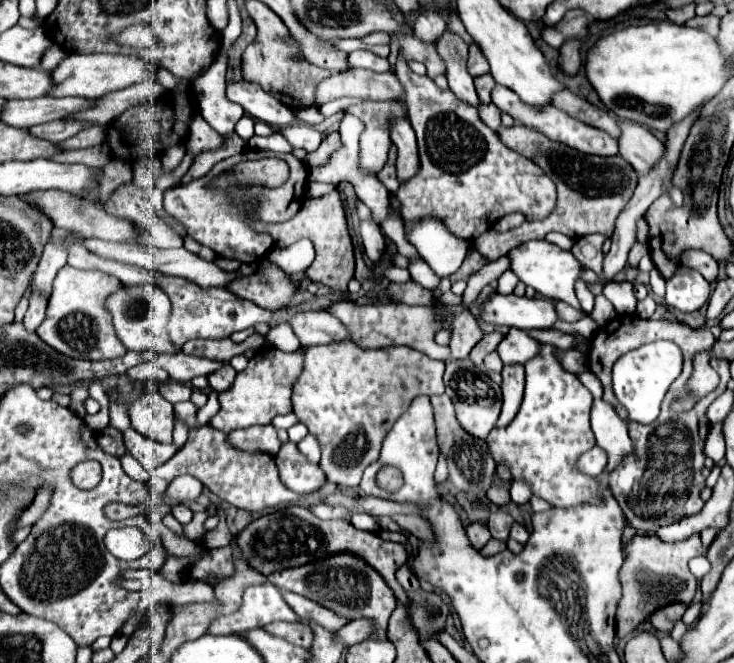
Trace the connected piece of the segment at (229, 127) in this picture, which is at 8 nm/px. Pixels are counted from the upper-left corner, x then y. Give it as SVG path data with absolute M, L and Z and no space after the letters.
M220 53L207 73L201 75L193 85L203 119L221 135L233 133L235 123L245 115L239 105L231 103L225 97L225 89L221 89L221 77L225 77L227 73L228 61L228 54Z

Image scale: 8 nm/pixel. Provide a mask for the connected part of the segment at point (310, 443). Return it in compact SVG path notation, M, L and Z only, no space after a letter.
M307 435L301 443L297 443L297 449L303 453L303 457L305 457L309 463L317 463L317 461L319 461L321 449L319 449L317 439L313 439L313 435Z

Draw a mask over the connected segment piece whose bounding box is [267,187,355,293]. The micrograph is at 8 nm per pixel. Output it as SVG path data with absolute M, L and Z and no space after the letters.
M335 187L325 197L305 199L301 203L299 213L291 221L281 223L281 225L269 225L267 231L275 239L275 245L279 245L279 247L295 243L301 237L309 237L309 241L315 245L315 261L305 269L305 275L311 281L321 281L323 285L337 287L337 291L345 293L347 283L355 271L355 253L353 253L353 241L351 241L351 235L347 229L341 191L343 191L341 187Z

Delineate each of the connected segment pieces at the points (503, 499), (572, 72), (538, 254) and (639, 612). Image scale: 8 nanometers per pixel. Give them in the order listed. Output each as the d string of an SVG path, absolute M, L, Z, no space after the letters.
M493 487L493 489L489 489L489 501L493 503L493 505L505 505L507 501L509 501L509 493L507 491L503 491L501 487Z
M567 41L559 49L559 67L567 77L575 77L581 67L579 45L581 45L581 41Z
M543 239L543 241L521 243L521 247L513 247L513 251L507 253L507 257L509 257L509 269L519 277L519 281L533 287L537 293L541 293L547 299L565 301L583 312L573 291L575 281L581 277L581 263L573 257L571 251L561 251L557 245Z
M637 535L627 547L627 559L621 567L623 597L617 609L617 637L625 637L627 633L631 633L659 607L665 607L675 601L689 605L697 591L697 579L689 571L687 563L691 557L701 553L703 545L699 535L677 543L665 543L657 535Z

